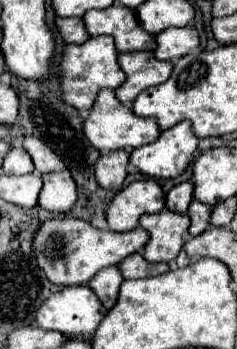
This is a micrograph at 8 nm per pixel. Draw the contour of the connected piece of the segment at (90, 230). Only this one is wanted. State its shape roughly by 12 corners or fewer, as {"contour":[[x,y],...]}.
{"contour":[[50,217],[34,233],[56,285],[86,285],[144,249],[148,233],[102,231]]}

